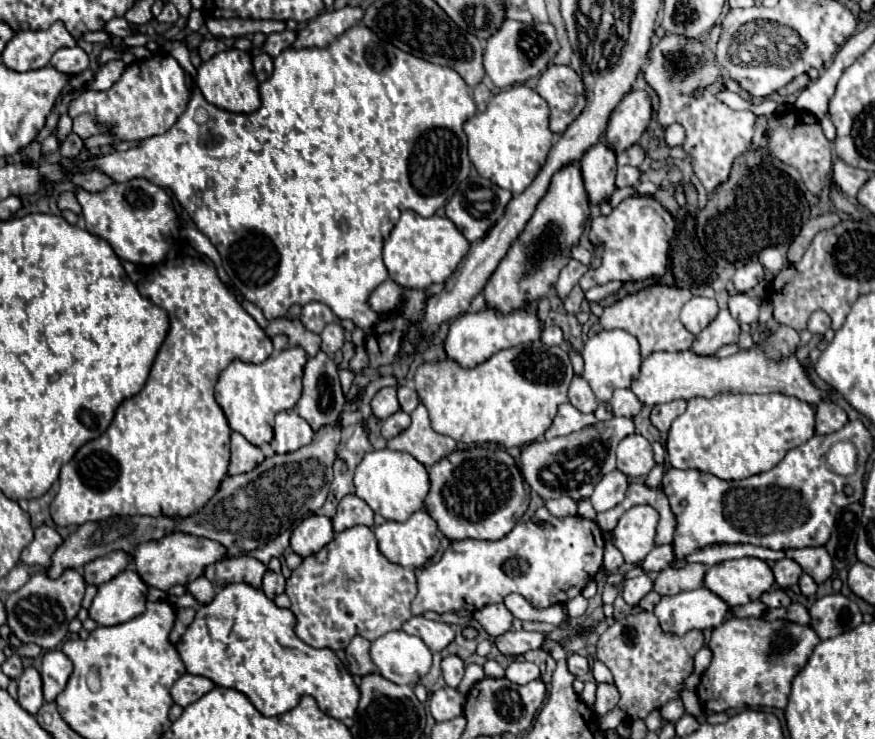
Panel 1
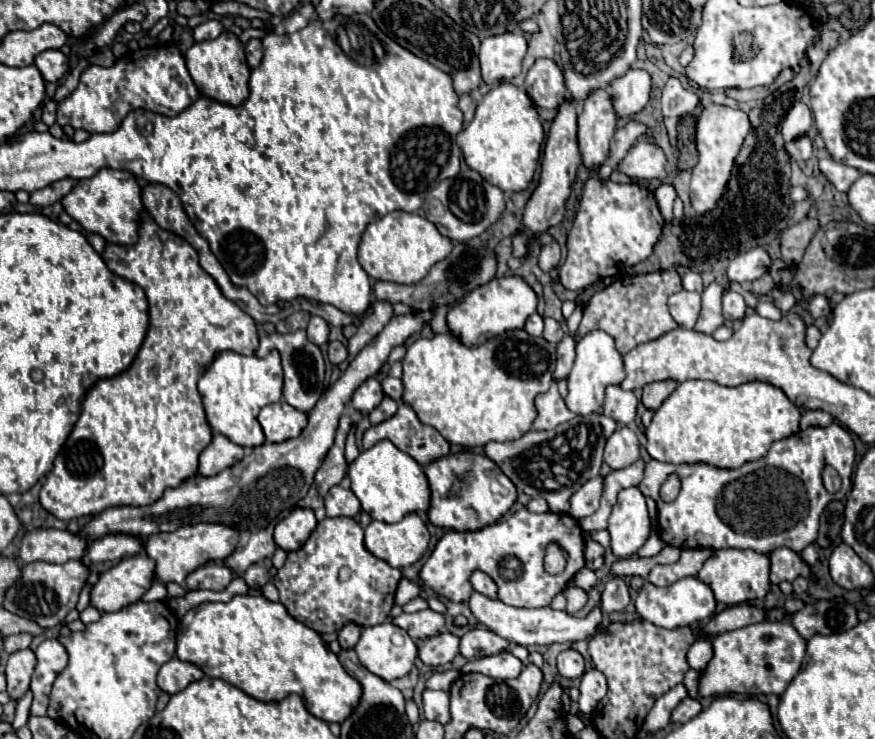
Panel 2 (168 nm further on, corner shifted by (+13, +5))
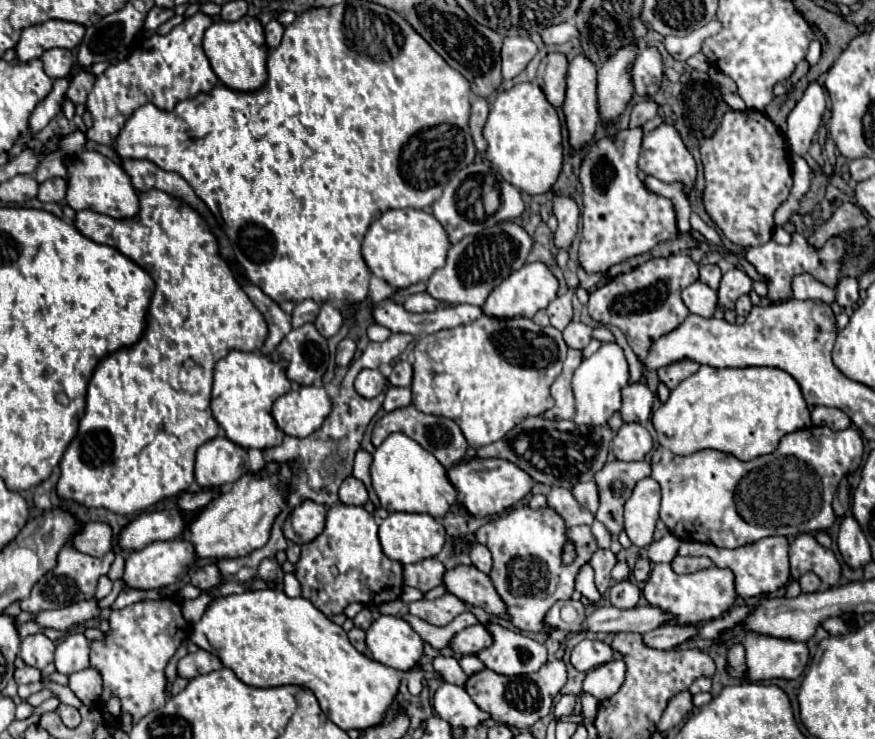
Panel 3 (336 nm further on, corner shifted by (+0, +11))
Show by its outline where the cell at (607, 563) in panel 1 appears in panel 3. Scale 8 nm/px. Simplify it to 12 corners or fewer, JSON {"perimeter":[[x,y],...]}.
{"perimeter":[[599,521],[591,525],[597,545],[609,549],[611,535]]}

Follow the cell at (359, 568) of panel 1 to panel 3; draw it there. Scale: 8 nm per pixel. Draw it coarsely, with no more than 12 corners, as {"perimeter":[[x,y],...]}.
{"perimeter":[[365,507],[329,509],[295,577],[327,617],[401,597]]}

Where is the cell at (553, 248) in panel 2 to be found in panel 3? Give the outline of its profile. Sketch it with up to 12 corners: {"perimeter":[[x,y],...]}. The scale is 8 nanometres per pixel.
{"perimeter":[[555,197],[555,247],[569,249],[579,225],[571,197]]}

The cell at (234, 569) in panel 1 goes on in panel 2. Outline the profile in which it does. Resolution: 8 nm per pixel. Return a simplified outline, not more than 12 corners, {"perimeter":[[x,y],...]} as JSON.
{"perimeter":[[222,561],[206,563],[186,577],[186,587],[222,591],[232,571]]}

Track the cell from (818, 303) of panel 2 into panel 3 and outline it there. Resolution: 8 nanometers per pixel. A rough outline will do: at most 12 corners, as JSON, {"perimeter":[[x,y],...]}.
{"perimeter":[[843,277],[835,287],[839,307],[849,307],[859,299],[857,279]]}

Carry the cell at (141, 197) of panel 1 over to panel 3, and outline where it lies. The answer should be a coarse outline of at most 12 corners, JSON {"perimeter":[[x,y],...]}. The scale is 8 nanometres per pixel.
{"perimeter":[[81,151],[67,165],[67,205],[113,219],[139,213],[131,177]]}

